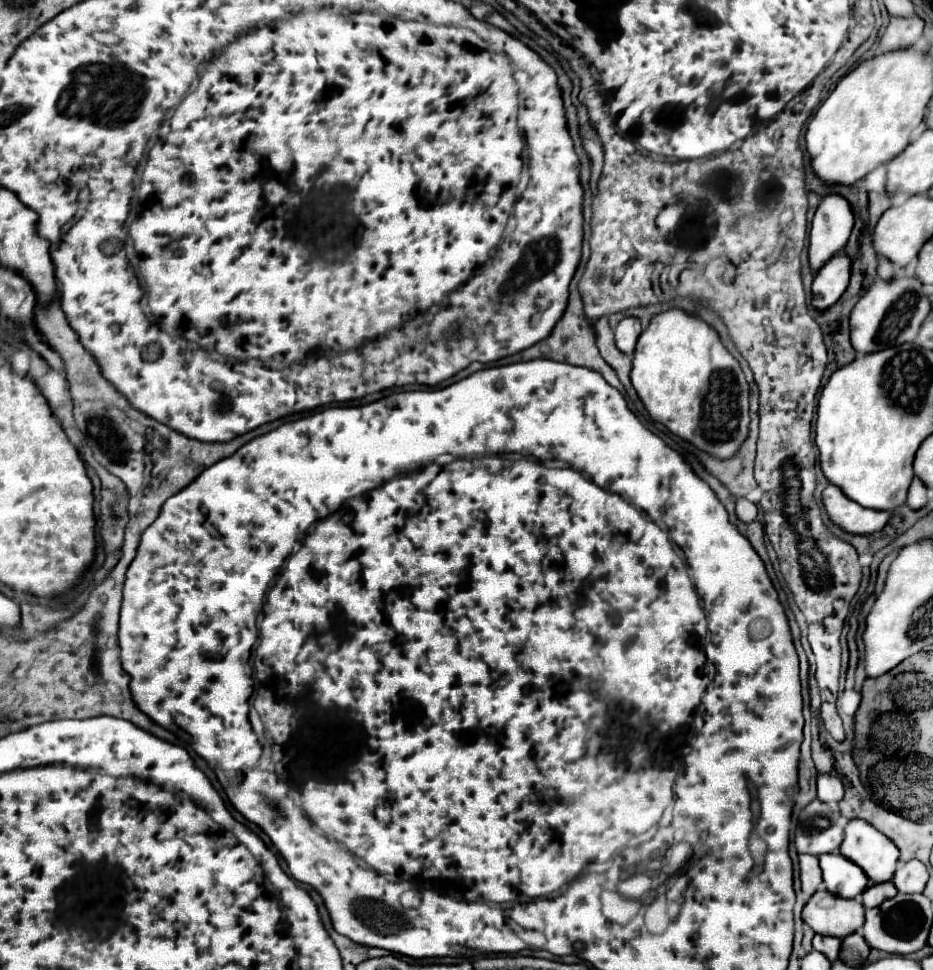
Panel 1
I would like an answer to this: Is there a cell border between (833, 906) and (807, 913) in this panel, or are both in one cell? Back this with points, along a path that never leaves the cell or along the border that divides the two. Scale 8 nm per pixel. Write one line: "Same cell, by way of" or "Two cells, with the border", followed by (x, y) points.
Same cell, by way of (824, 918)

